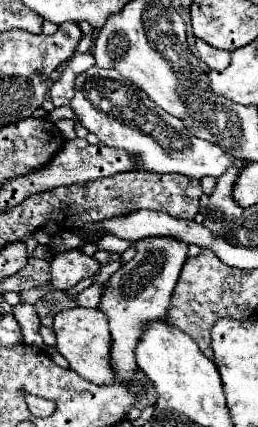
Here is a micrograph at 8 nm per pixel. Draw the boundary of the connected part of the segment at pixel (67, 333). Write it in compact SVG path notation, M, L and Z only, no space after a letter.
M72 308L62 310L54 318L54 332L56 332L56 344L58 352L70 362L70 368L78 372L82 378L94 382L94 384L112 384L116 382L114 368L110 364L110 330L108 330L108 318L104 312L94 308Z

